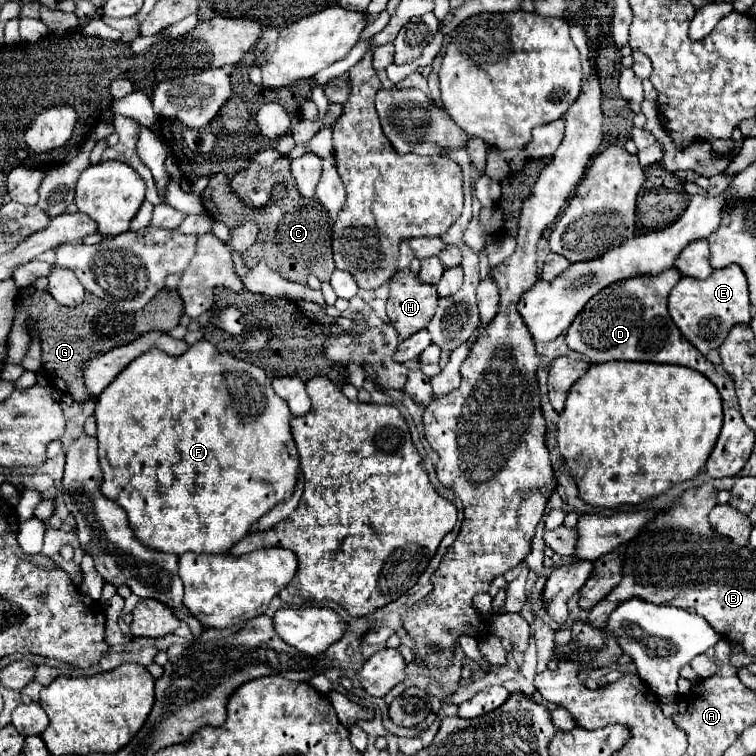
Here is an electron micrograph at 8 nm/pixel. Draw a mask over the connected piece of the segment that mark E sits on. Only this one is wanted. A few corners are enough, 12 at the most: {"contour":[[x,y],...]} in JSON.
{"contour":[[741,267],[681,277],[669,315],[703,353],[749,325]]}

